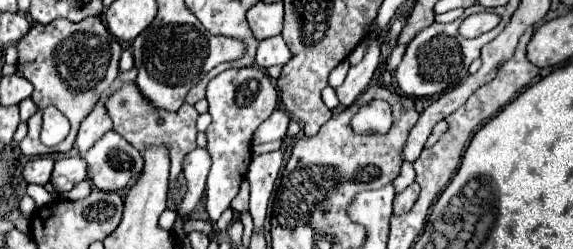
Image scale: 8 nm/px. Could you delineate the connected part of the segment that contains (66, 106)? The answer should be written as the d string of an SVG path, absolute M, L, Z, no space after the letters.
M98 16L86 18L82 22L70 20L54 20L50 24L34 24L26 38L18 42L18 72L34 84L32 100L42 110L44 106L56 106L68 120L70 120L70 134L64 142L54 148L48 148L40 142L40 126L42 126L42 112L36 112L28 120L28 136L20 142L20 150L26 156L38 154L52 154L52 152L68 152L74 146L78 128L82 120L92 112L98 104L100 96L112 86L118 76L118 60L122 54L122 46L116 38L108 32Z

